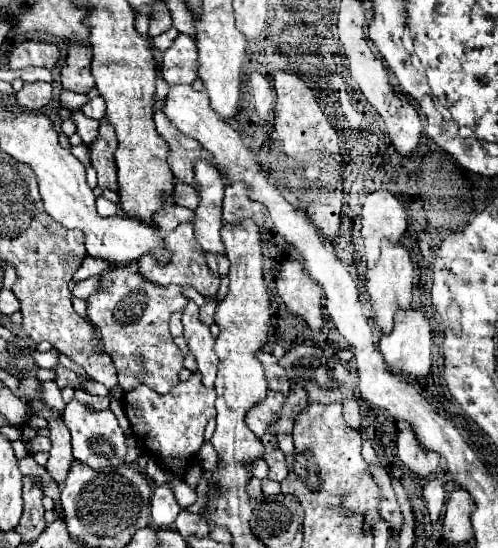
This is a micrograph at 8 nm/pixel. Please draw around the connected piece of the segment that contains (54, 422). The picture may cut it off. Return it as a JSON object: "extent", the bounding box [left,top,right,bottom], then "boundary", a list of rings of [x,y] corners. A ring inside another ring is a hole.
{"extent":[31,404,73,484],"boundary":[[[31,404],[31,406],[33,406],[33,412],[37,412],[39,416],[43,416],[43,418],[49,422],[49,432],[51,432],[49,438],[51,438],[53,446],[51,446],[49,462],[47,462],[45,468],[47,468],[47,472],[51,474],[51,478],[61,484],[61,482],[65,482],[67,472],[69,472],[69,468],[71,468],[71,462],[73,462],[69,428],[65,426],[61,412],[49,410],[49,408],[39,406],[39,404]]]}

